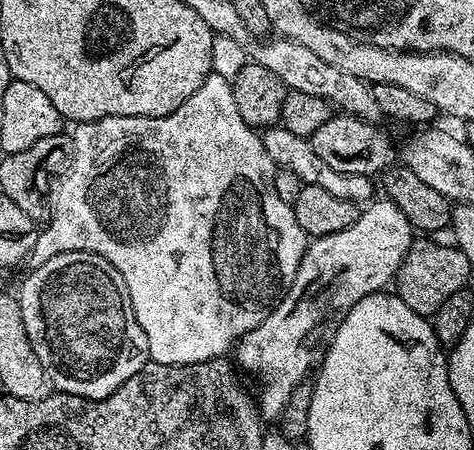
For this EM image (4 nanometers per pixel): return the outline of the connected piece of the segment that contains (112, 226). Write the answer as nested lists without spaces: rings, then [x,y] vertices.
[[[211,73],[173,111],[164,117],[102,117],[99,121],[84,121],[73,129],[75,154],[71,157],[69,168],[62,174],[53,193],[53,204],[49,209],[49,220],[45,227],[39,229],[37,243],[28,255],[26,264],[34,267],[41,263],[49,263],[53,255],[61,255],[69,251],[85,251],[101,255],[117,271],[121,271],[121,279],[125,279],[125,287],[129,291],[129,299],[133,303],[133,315],[137,315],[137,323],[141,323],[141,331],[145,331],[145,339],[149,339],[149,355],[156,365],[192,365],[202,361],[214,361],[222,358],[223,353],[232,348],[240,337],[253,331],[257,323],[261,323],[271,310],[279,304],[288,286],[297,275],[297,267],[305,255],[309,238],[301,231],[301,223],[297,223],[294,208],[281,203],[277,191],[273,187],[273,179],[277,166],[269,159],[269,151],[265,151],[263,138],[256,130],[241,119],[237,111],[237,103],[233,103],[231,82],[221,75]]]

